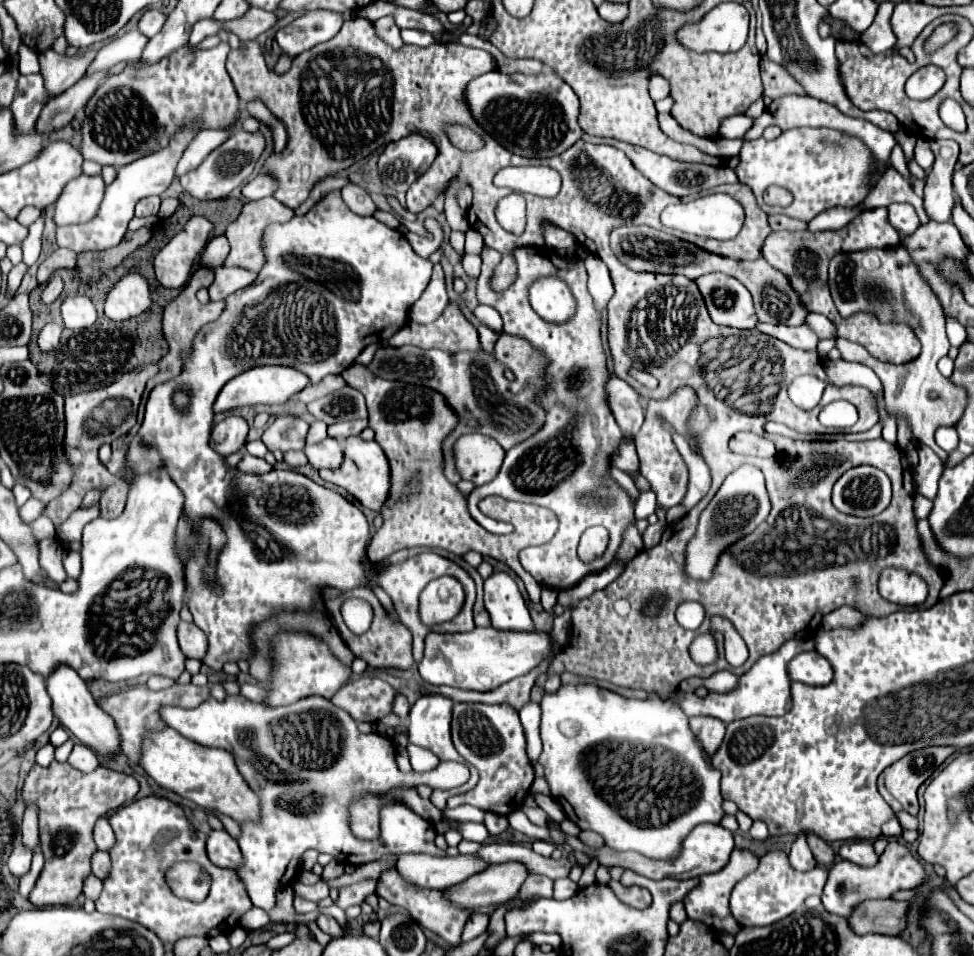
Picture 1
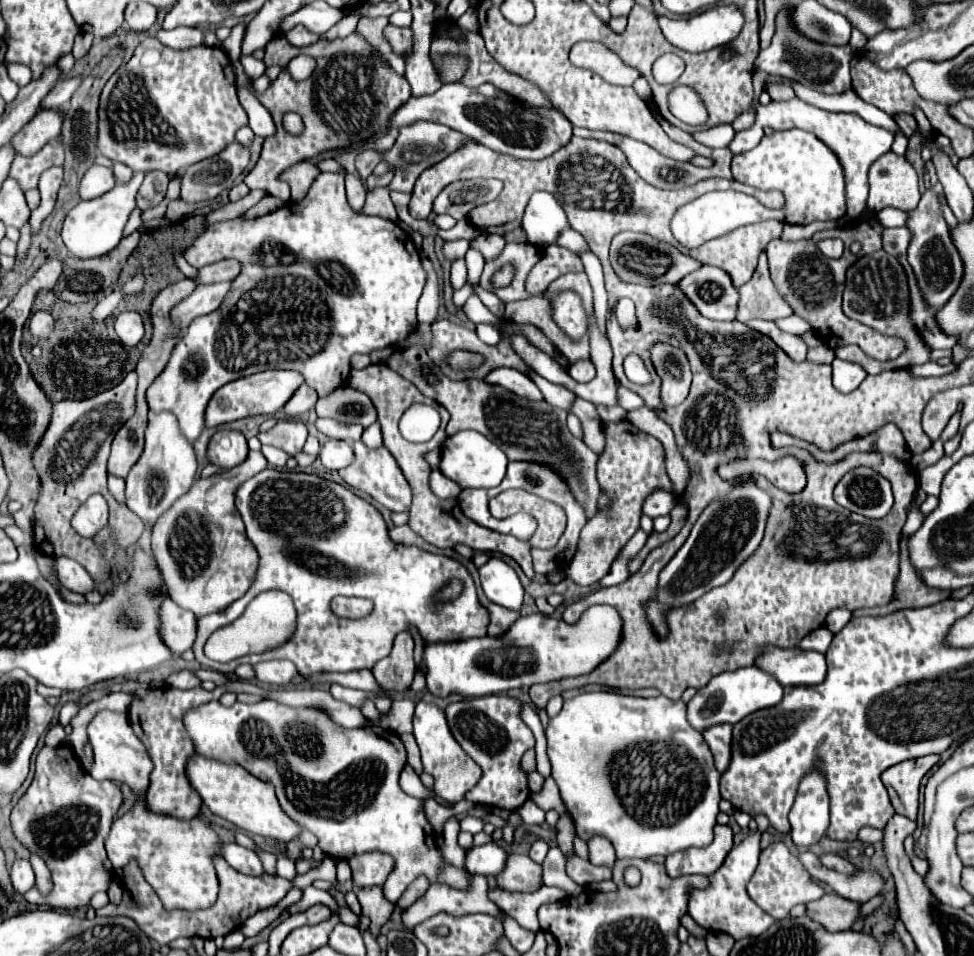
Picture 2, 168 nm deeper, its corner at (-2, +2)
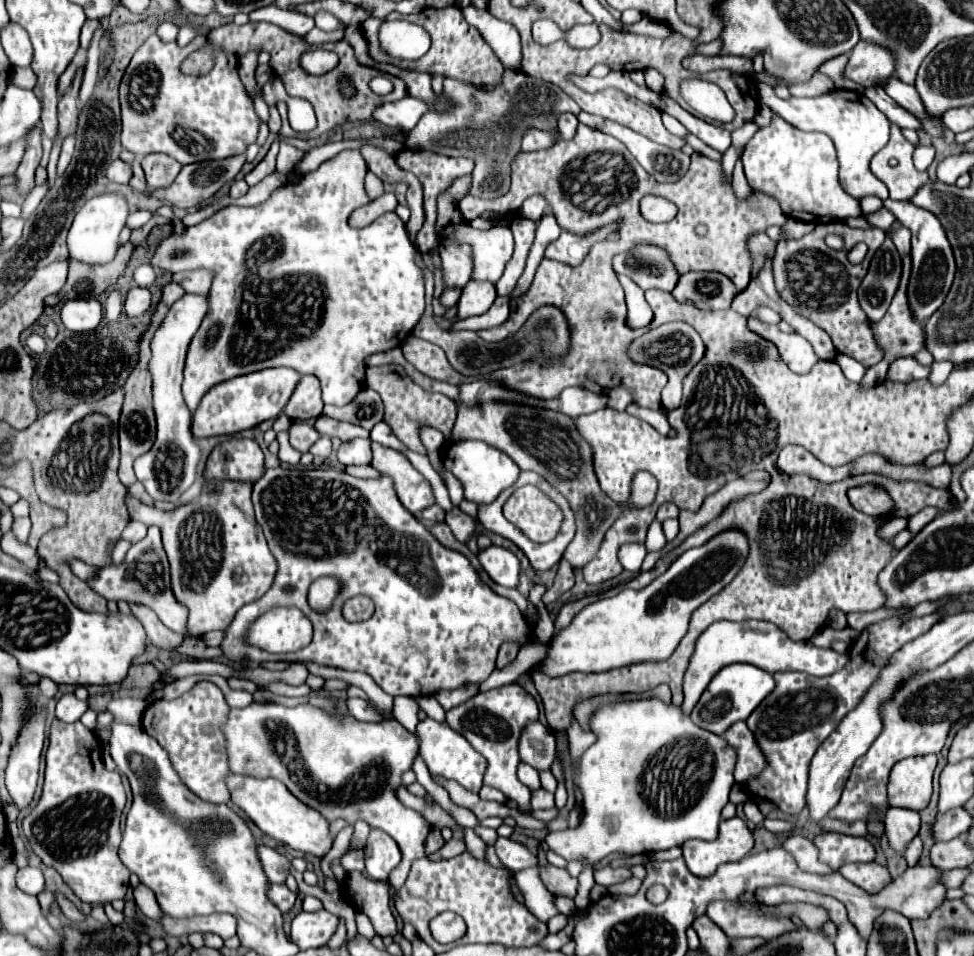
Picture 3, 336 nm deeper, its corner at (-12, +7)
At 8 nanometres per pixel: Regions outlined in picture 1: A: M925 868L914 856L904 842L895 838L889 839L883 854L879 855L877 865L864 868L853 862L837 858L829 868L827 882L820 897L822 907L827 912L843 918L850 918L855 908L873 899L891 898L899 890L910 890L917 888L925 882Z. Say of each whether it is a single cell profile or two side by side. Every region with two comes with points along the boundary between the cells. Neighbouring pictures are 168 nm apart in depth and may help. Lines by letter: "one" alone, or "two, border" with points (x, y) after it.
A: one

